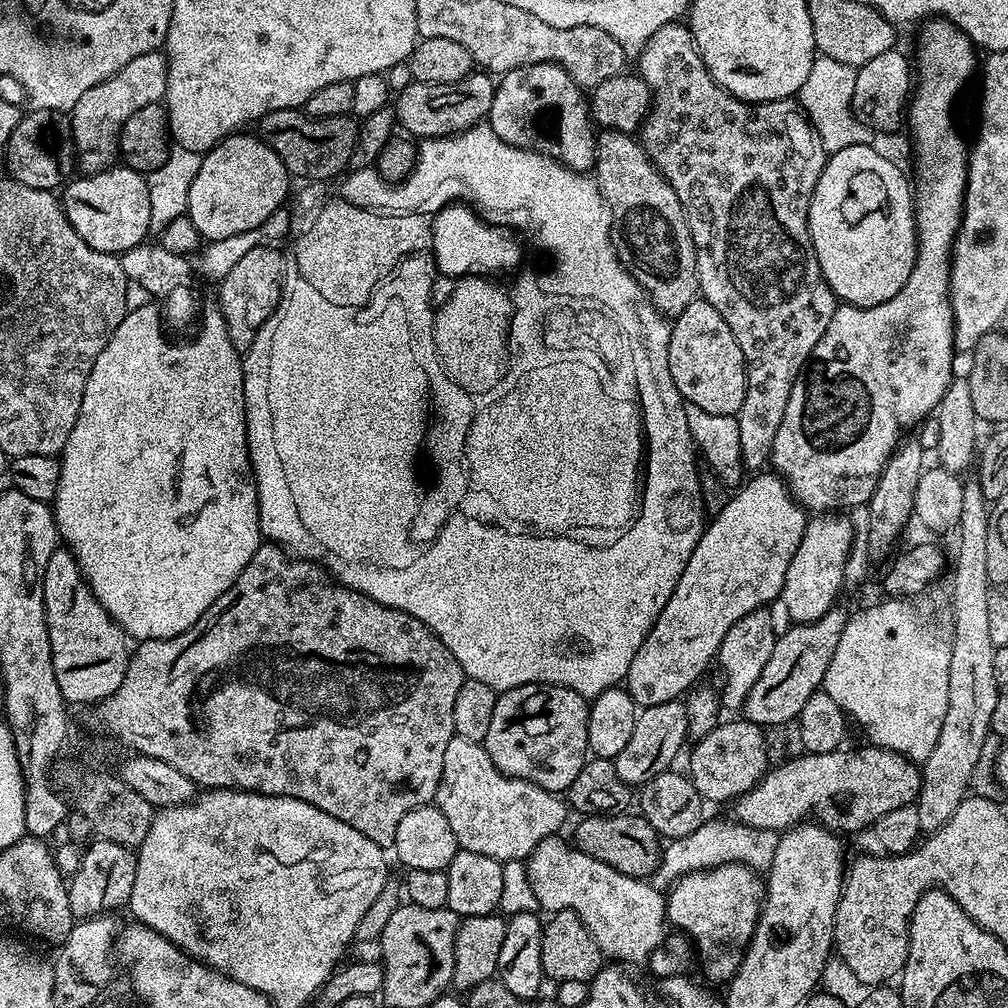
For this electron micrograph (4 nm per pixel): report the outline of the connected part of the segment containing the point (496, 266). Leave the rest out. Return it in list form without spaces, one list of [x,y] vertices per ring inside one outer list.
[[[464,204],[448,205],[433,215],[430,251],[433,265],[441,275],[462,278],[466,275],[490,276],[514,269],[522,250],[513,231],[486,223]]]

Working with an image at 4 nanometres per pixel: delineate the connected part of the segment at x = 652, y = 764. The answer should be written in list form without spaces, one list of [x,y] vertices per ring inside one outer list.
[[[683,699],[670,702],[658,702],[658,706],[640,708],[636,714],[634,730],[630,733],[630,742],[623,750],[618,750],[614,758],[618,778],[629,786],[643,786],[658,774],[673,767],[672,759],[680,752],[688,734],[688,706]]]

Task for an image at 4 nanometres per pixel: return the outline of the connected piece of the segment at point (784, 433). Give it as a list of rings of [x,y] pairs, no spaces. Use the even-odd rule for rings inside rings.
[[[928,18],[919,25],[920,45],[916,48],[916,60],[914,56],[914,68],[918,73],[918,79],[914,84],[914,91],[910,96],[910,103],[906,109],[906,128],[912,131],[910,136],[910,148],[916,151],[918,162],[918,172],[920,174],[920,185],[917,183],[914,188],[914,211],[916,213],[916,261],[914,270],[910,270],[910,278],[890,302],[882,302],[878,306],[869,308],[859,308],[853,304],[844,302],[834,310],[834,318],[830,318],[830,326],[826,326],[826,334],[822,334],[822,339],[818,346],[814,346],[812,357],[808,359],[804,369],[800,371],[800,377],[794,382],[794,390],[790,390],[790,402],[786,402],[786,414],[782,414],[782,426],[778,426],[778,435],[774,437],[772,447],[771,467],[775,475],[779,476],[788,486],[788,491],[792,493],[796,503],[801,508],[812,514],[828,514],[833,510],[851,510],[867,505],[868,499],[874,494],[878,486],[878,478],[886,466],[886,462],[892,457],[902,437],[905,435],[904,428],[919,425],[925,418],[931,417],[937,406],[940,404],[942,394],[953,382],[952,359],[958,356],[956,343],[954,342],[954,318],[952,317],[952,303],[948,297],[948,277],[952,271],[952,245],[956,242],[956,235],[960,229],[960,218],[964,207],[964,191],[968,185],[968,154],[969,145],[964,144],[960,137],[960,132],[956,129],[956,124],[952,121],[952,103],[960,96],[960,91],[968,84],[968,79],[972,75],[977,75],[978,60],[976,55],[978,49],[973,44],[965,32],[951,20],[943,18]]]

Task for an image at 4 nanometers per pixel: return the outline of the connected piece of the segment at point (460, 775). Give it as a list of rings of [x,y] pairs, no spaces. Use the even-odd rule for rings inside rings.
[[[458,735],[452,737],[450,746],[446,746],[446,755],[442,758],[442,778],[434,803],[442,810],[442,814],[446,814],[446,822],[450,822],[450,830],[454,830],[454,838],[460,848],[474,850],[474,854],[486,854],[486,858],[501,862],[527,861],[538,842],[557,835],[564,819],[570,816],[569,805],[557,793],[548,792],[534,782],[507,776],[498,770],[498,766],[494,766],[483,744],[475,744]]]

